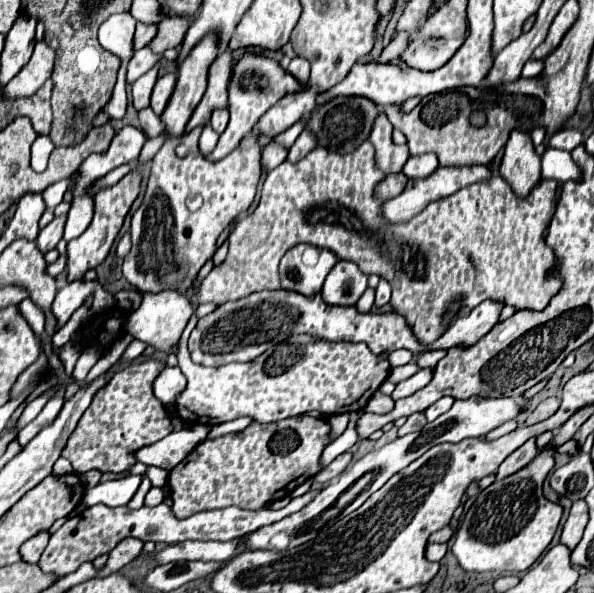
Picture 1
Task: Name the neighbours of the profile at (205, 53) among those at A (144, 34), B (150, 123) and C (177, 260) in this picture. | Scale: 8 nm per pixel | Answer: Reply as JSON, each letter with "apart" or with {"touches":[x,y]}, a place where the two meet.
{"A":"apart","B":{"touches":[163,123]},"C":{"touches":[175,136]}}

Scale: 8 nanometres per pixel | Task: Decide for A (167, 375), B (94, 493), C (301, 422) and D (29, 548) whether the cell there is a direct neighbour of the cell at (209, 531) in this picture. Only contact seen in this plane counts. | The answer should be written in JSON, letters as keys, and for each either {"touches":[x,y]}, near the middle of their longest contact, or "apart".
{"A":"apart","B":{"touches":[105,505]},"C":{"touches":[214,509]},"D":{"touches":[43,550]}}

